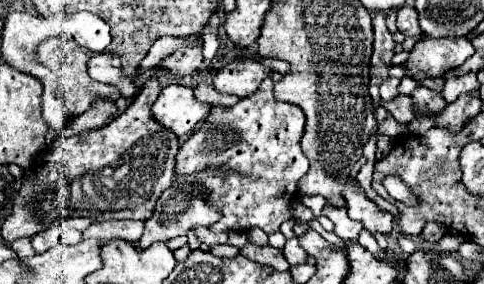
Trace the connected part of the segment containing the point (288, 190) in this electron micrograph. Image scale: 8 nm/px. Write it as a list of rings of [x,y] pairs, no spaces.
[[[271,76],[269,78],[265,78],[263,82],[261,82],[261,86],[259,86],[259,90],[255,92],[255,94],[251,94],[251,96],[247,96],[247,98],[243,98],[243,100],[239,100],[235,106],[215,106],[215,108],[211,108],[211,112],[209,112],[209,116],[203,120],[203,124],[189,136],[189,140],[179,148],[179,152],[177,152],[177,158],[175,158],[175,180],[177,182],[183,182],[183,180],[195,180],[195,174],[197,172],[203,172],[203,170],[223,170],[225,172],[225,178],[205,178],[203,180],[203,190],[207,192],[207,202],[209,204],[213,204],[219,212],[221,212],[221,218],[211,226],[211,230],[213,232],[229,232],[229,230],[233,230],[233,232],[243,232],[243,230],[249,230],[249,228],[253,228],[253,226],[257,226],[257,228],[261,228],[263,232],[267,232],[267,234],[273,234],[273,232],[277,232],[279,230],[279,226],[281,226],[281,222],[285,222],[285,220],[291,220],[293,218],[293,212],[289,210],[291,208],[291,202],[297,198],[297,182],[299,182],[299,178],[307,172],[307,168],[309,168],[309,160],[307,160],[307,156],[303,156],[303,150],[301,150],[301,136],[303,136],[303,128],[305,128],[305,114],[303,114],[303,110],[299,108],[299,106],[295,106],[295,104],[287,104],[287,102],[279,102],[279,100],[275,100],[275,96],[273,96],[273,80],[271,80]]]

